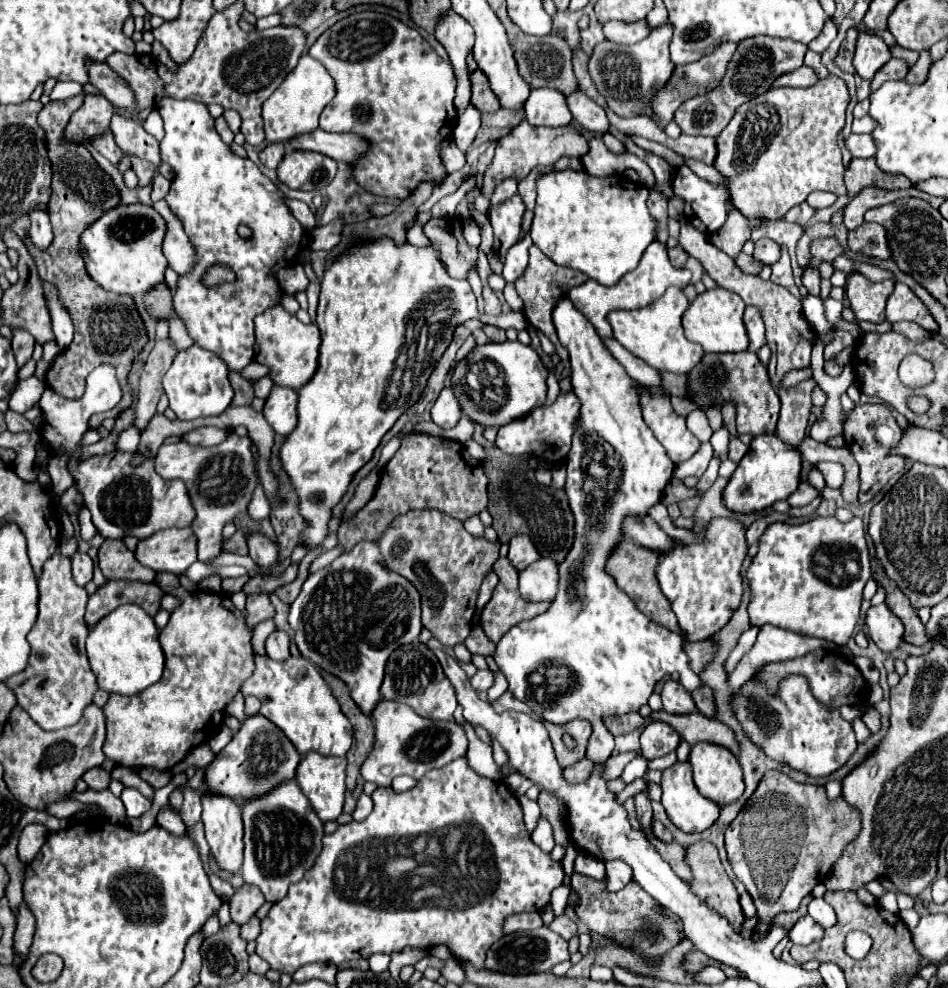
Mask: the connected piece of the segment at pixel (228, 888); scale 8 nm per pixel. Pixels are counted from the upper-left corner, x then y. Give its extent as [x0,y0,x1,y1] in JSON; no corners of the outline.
[210,875,234,901]

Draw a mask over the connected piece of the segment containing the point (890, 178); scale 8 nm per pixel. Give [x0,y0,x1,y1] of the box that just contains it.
[846,159,910,195]

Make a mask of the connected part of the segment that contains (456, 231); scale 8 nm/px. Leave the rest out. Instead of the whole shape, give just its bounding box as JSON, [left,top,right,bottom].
[424,217,478,279]

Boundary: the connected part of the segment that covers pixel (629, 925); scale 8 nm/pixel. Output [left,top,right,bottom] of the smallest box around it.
[570,873,684,965]

